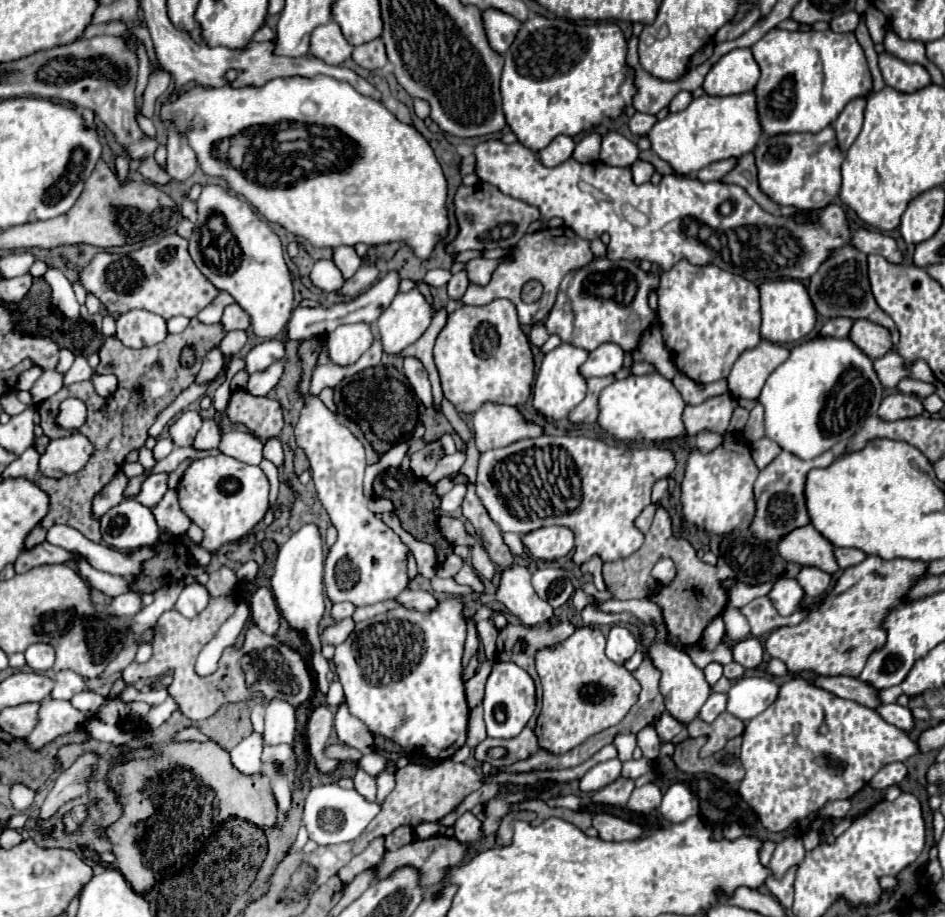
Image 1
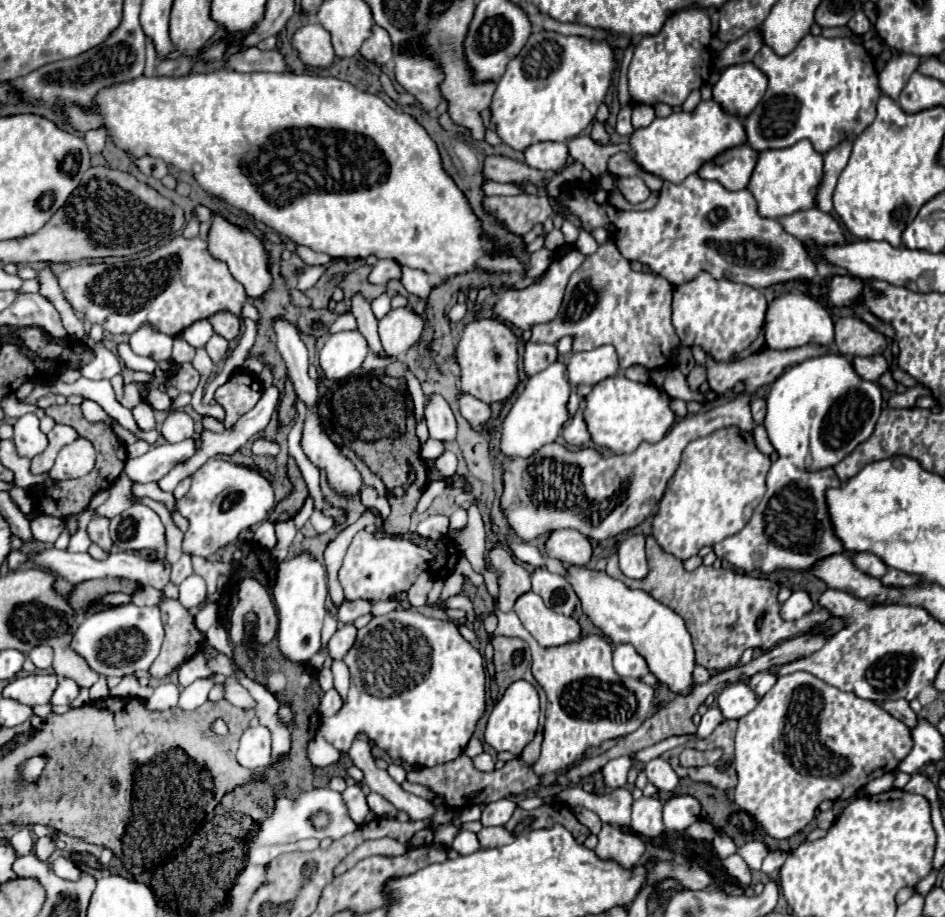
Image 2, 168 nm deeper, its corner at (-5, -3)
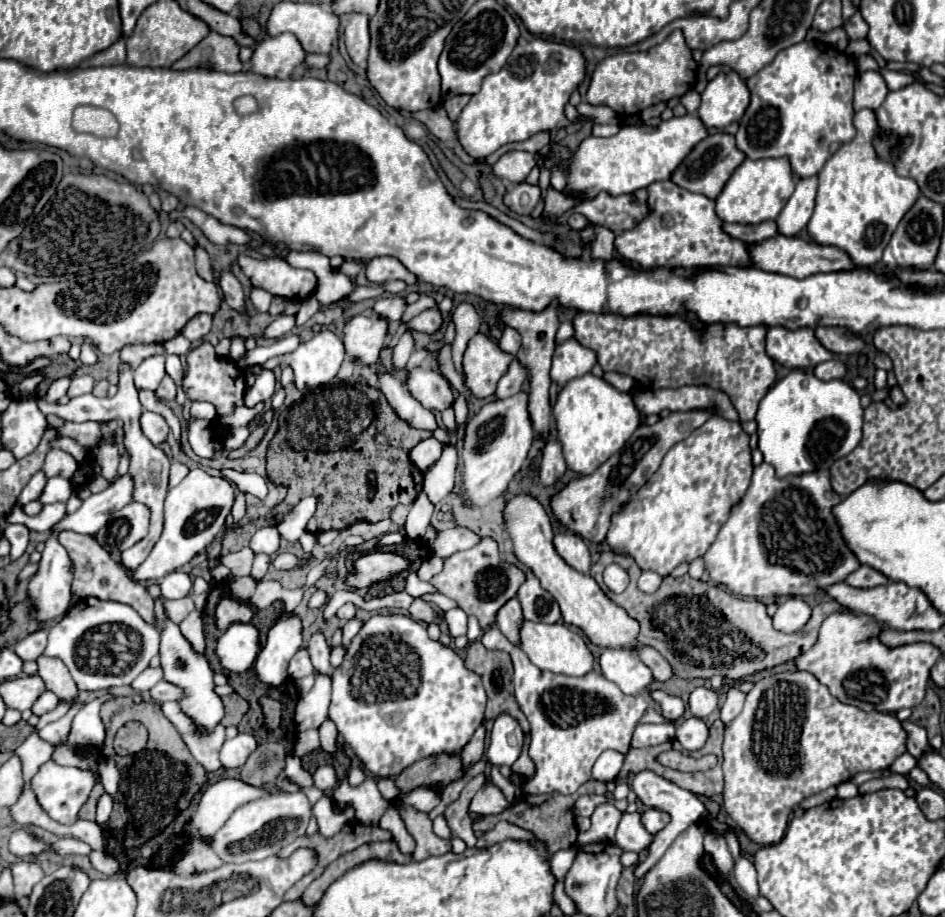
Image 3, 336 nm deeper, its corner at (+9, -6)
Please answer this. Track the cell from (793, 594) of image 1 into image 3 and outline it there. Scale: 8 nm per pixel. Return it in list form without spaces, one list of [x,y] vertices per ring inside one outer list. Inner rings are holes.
[[[788,598],[782,602],[774,614],[774,628],[786,634],[802,632],[806,622],[810,620],[812,608],[802,598]]]

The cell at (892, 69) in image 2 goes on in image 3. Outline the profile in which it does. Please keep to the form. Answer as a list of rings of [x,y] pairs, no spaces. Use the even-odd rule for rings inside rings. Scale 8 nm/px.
[[[860,72],[854,84],[854,110],[862,110],[862,108],[870,108],[876,110],[884,98],[888,94],[886,82],[878,72]]]

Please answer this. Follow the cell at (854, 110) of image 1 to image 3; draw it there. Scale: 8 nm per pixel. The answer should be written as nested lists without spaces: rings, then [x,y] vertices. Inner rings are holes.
[[[806,178],[796,182],[796,190],[782,208],[782,212],[776,218],[778,234],[782,236],[796,236],[800,230],[806,228],[812,210],[814,210],[814,196],[818,188],[818,178]]]

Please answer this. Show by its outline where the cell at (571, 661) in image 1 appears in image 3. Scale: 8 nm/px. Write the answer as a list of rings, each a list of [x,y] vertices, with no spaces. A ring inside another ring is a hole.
[[[496,626],[484,632],[482,644],[488,650],[506,650],[512,656],[514,698],[530,722],[530,736],[536,736],[536,740],[530,742],[530,758],[536,764],[536,776],[522,784],[524,792],[574,794],[592,778],[592,766],[604,750],[612,748],[622,754],[630,750],[632,732],[648,708],[644,694],[628,696],[600,672],[592,672],[582,678],[544,672],[536,668],[520,648],[512,646]]]

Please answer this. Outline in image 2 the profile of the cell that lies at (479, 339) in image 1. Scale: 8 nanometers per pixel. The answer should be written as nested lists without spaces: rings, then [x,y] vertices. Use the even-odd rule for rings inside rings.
[[[474,319],[470,321],[456,347],[456,361],[460,367],[460,393],[468,393],[484,403],[506,401],[518,387],[518,337],[498,319]]]

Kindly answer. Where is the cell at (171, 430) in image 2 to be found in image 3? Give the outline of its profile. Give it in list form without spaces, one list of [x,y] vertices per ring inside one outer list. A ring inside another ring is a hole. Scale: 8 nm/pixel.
[[[144,410],[142,416],[140,416],[140,426],[142,426],[142,432],[144,436],[152,442],[152,444],[162,444],[170,432],[166,420],[160,416],[160,414],[154,414],[154,412],[148,412]]]

